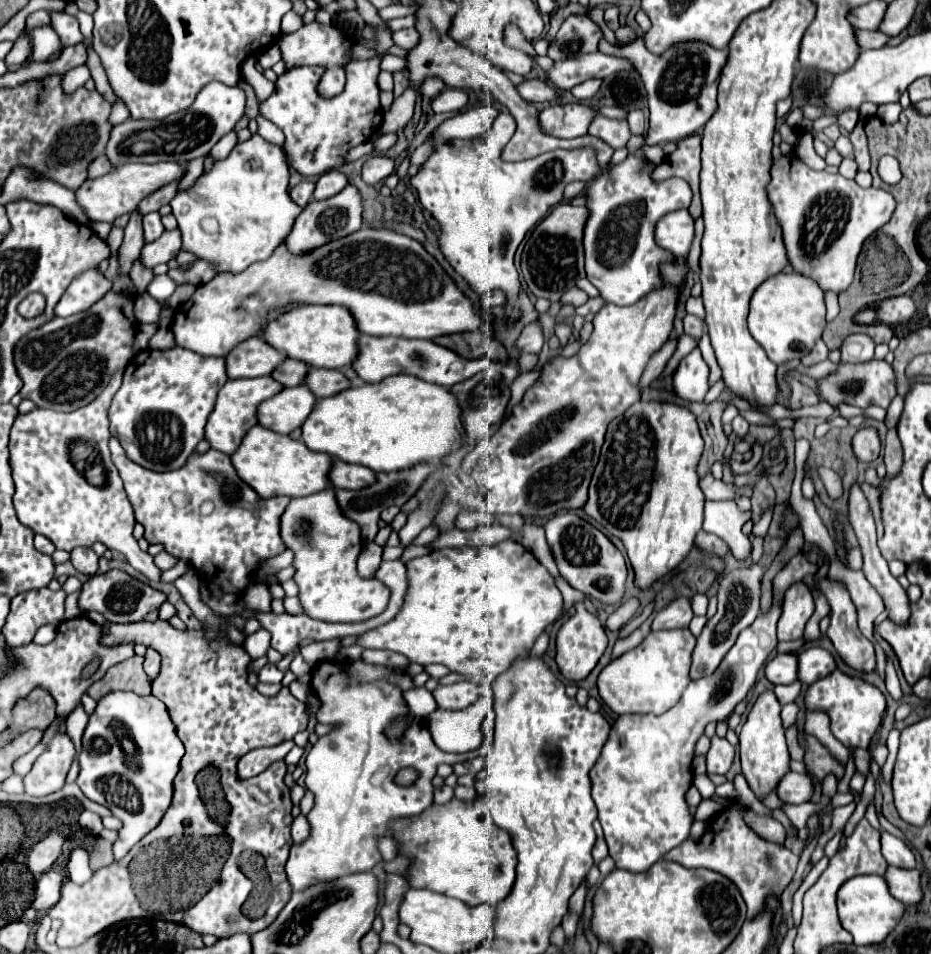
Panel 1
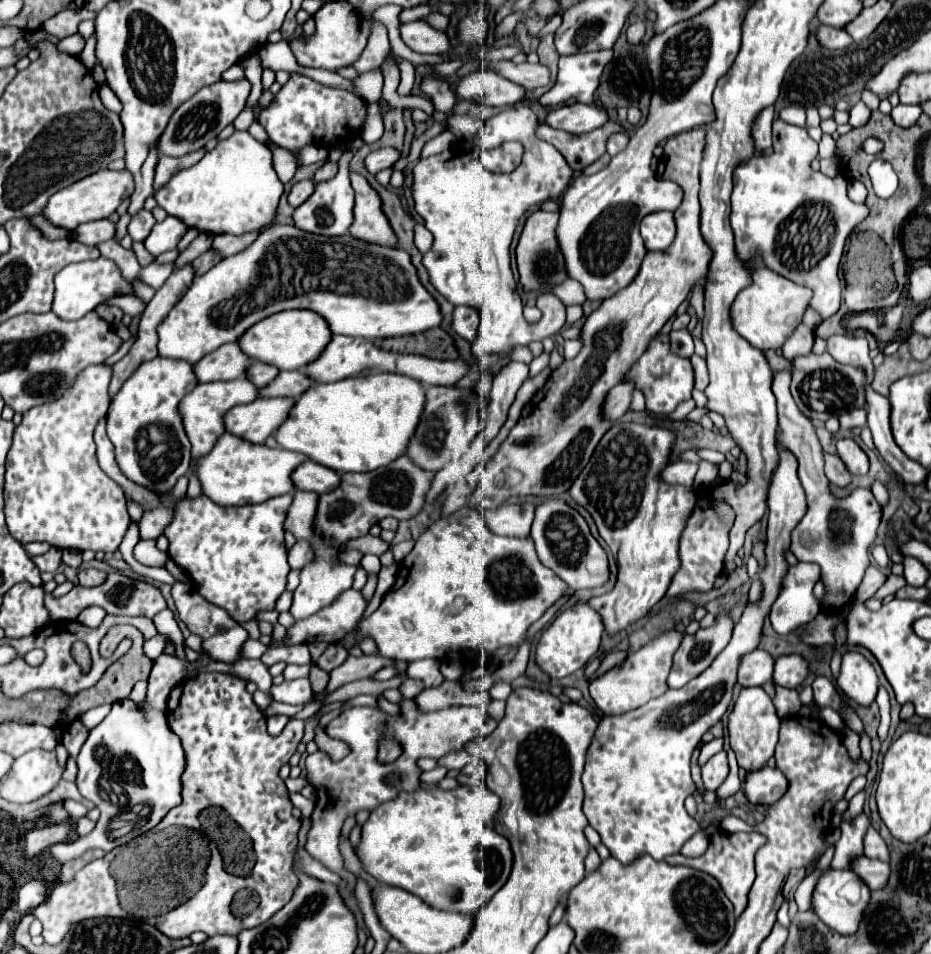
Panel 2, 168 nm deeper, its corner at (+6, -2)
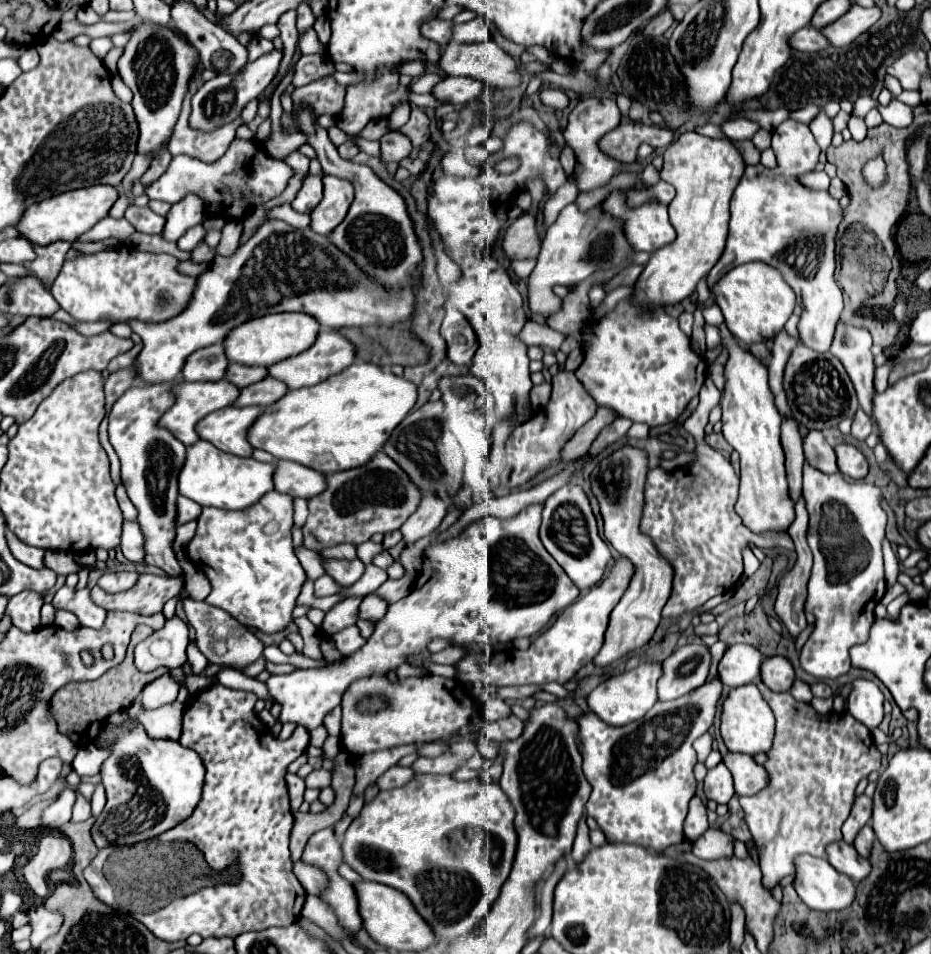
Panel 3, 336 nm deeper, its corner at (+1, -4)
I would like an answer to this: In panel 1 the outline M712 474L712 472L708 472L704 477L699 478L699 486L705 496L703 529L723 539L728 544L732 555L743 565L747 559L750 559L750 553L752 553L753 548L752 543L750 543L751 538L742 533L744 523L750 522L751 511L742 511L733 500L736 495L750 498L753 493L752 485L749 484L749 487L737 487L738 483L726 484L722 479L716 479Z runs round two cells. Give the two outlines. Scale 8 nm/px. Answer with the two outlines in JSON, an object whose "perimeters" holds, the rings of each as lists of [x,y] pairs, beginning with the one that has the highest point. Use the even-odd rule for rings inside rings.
{"perimeters":[[[[712,472],[699,478],[699,486],[704,493],[705,500],[721,501],[734,500],[736,495],[750,498],[753,493],[752,485],[749,487],[737,487],[738,483],[726,484],[722,479],[716,479]]],[[[705,500],[703,512],[704,531],[723,539],[741,565],[750,559],[751,538],[742,533],[742,526],[750,522],[751,511],[742,511],[733,500]]]]}

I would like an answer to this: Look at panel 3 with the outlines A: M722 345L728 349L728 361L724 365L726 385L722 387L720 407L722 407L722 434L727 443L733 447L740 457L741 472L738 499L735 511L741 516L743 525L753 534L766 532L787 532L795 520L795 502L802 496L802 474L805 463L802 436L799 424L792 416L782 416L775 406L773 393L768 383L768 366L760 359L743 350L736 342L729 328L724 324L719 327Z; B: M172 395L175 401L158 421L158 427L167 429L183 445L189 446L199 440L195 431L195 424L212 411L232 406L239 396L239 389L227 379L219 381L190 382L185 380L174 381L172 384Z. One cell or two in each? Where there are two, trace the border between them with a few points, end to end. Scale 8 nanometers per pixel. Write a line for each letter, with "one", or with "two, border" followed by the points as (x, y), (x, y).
A: two, border (782, 416), (779, 425), (779, 440), (785, 459), (785, 476), (789, 496), (794, 502)
B: one

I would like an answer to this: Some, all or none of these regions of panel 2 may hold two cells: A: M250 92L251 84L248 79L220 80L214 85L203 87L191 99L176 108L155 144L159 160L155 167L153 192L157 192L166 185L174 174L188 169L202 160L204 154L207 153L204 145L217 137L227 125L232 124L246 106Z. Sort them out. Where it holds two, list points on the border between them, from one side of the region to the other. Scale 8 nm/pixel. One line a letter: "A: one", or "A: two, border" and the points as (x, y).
A: two, border (203, 148), (177, 157), (159, 156)

